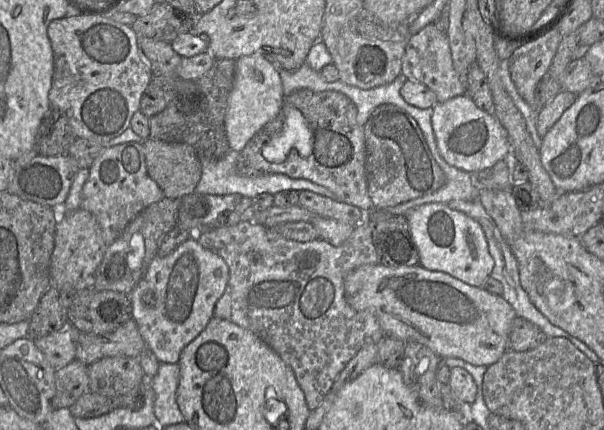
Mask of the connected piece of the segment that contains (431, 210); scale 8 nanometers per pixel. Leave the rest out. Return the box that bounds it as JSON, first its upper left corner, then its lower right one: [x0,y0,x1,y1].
[407,202,494,287]

